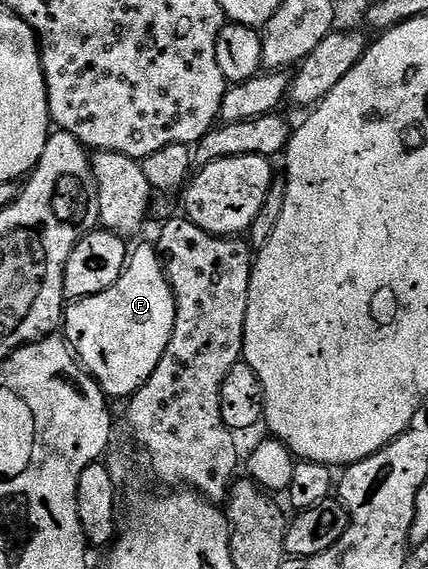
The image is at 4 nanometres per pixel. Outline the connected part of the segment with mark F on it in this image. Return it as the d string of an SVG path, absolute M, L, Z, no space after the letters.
M153 245L137 247L134 251L132 248L119 281L115 281L111 289L103 289L103 293L95 293L95 297L70 302L63 312L63 335L78 363L101 384L102 391L113 401L128 400L149 380L151 373L155 373L155 365L159 365L159 357L163 357L174 329L175 297L165 276L164 262Z

